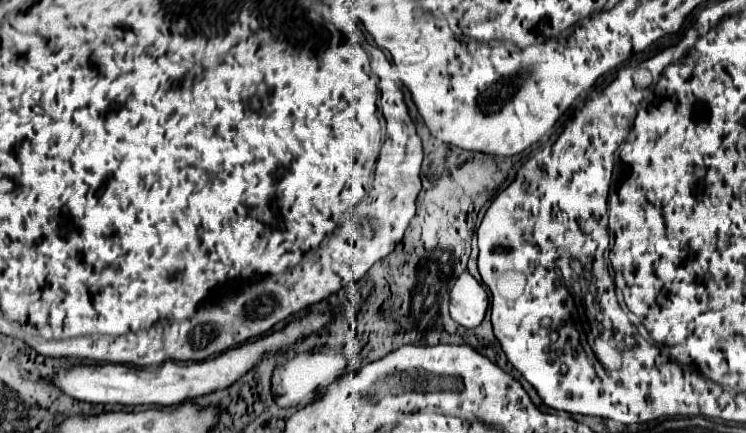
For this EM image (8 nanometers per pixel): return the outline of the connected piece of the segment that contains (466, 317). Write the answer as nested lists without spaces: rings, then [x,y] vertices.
[[[464,272],[450,292],[450,316],[464,328],[482,324],[488,310],[488,294],[484,286]]]

